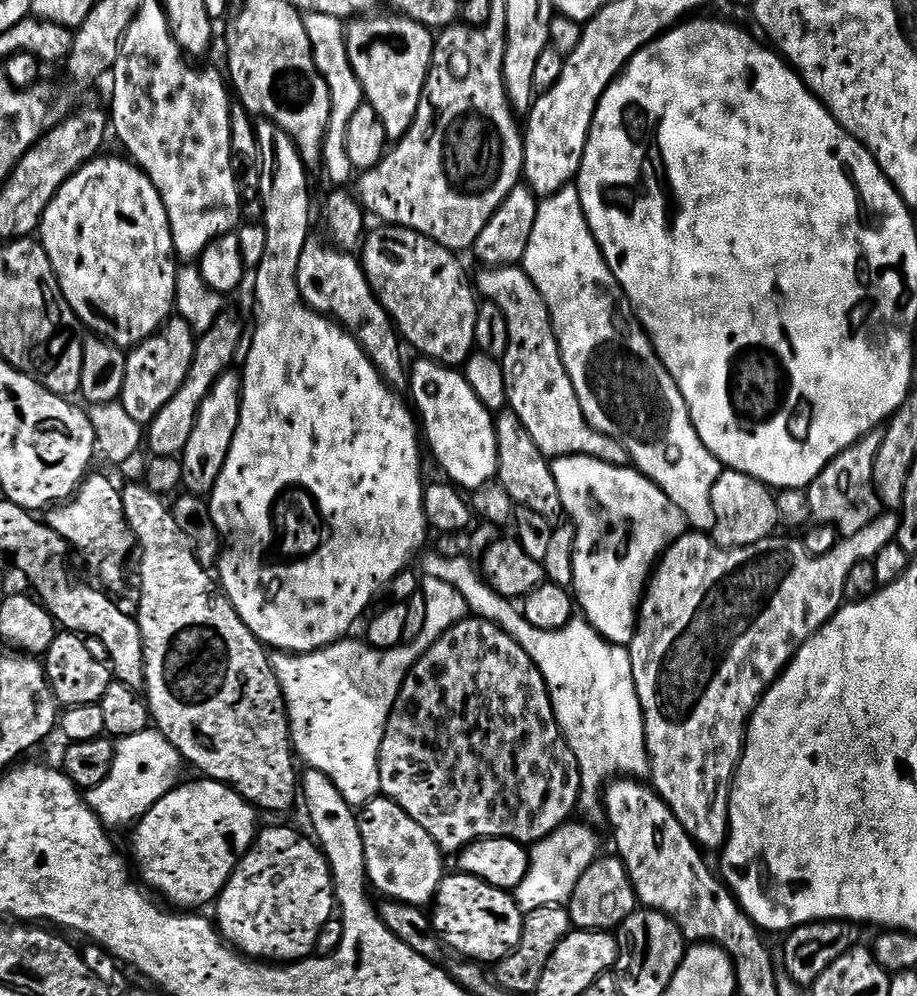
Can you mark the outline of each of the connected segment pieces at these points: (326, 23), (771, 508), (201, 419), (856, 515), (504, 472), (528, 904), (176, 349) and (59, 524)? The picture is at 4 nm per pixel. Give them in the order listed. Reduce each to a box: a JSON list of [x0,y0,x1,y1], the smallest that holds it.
[[303,12,365,186],[710,471,780,548],[182,370,243,498],[806,431,883,537],[495,410,565,522],[515,822,601,914],[119,318,197,424],[51,474,134,589]]

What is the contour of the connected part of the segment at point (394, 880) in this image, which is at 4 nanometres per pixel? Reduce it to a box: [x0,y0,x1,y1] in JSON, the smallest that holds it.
[358,794,446,908]

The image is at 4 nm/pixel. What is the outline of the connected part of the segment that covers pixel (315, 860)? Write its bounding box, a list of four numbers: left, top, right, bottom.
[214,828,336,962]

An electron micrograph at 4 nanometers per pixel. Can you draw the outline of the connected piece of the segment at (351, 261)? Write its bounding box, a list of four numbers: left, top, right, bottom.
[298,238,410,390]

